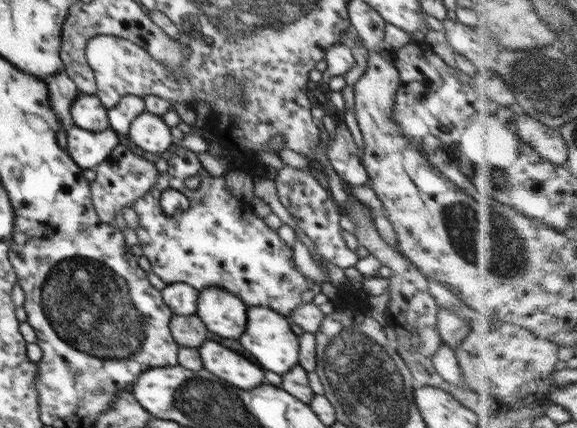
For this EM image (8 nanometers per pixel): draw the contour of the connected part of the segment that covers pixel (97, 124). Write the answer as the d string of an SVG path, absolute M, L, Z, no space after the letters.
M81 93L70 106L73 125L94 132L110 129L108 109L92 94Z

